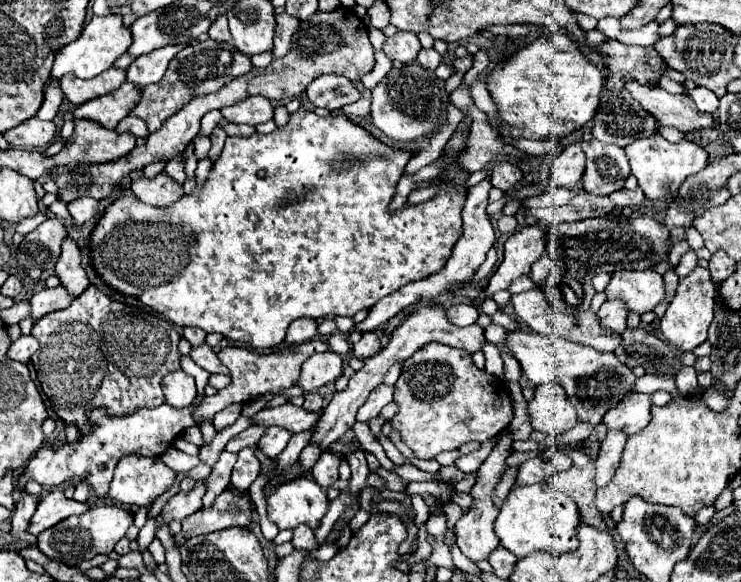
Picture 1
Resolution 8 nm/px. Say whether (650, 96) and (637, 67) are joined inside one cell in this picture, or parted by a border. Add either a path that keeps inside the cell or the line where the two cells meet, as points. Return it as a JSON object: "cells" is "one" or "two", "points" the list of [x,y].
{"cells":"two","points":[[659,87],[648,87],[637,81],[632,81],[627,86],[633,98],[639,101],[640,105],[648,113],[655,116],[659,120],[660,125]]}

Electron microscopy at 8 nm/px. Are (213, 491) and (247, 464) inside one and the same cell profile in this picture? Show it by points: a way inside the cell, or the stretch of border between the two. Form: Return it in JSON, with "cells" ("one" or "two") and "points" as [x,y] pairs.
{"cells":"two","points":[[231,487],[232,471],[234,470],[234,465],[238,460],[238,454]]}

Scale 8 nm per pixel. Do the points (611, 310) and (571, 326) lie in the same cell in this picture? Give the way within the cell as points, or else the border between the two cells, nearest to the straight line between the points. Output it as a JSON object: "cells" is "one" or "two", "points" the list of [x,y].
{"cells":"two","points":[[596,315],[599,324],[602,327],[605,327],[609,330],[613,330],[613,332],[616,332],[617,334],[621,334]]}

